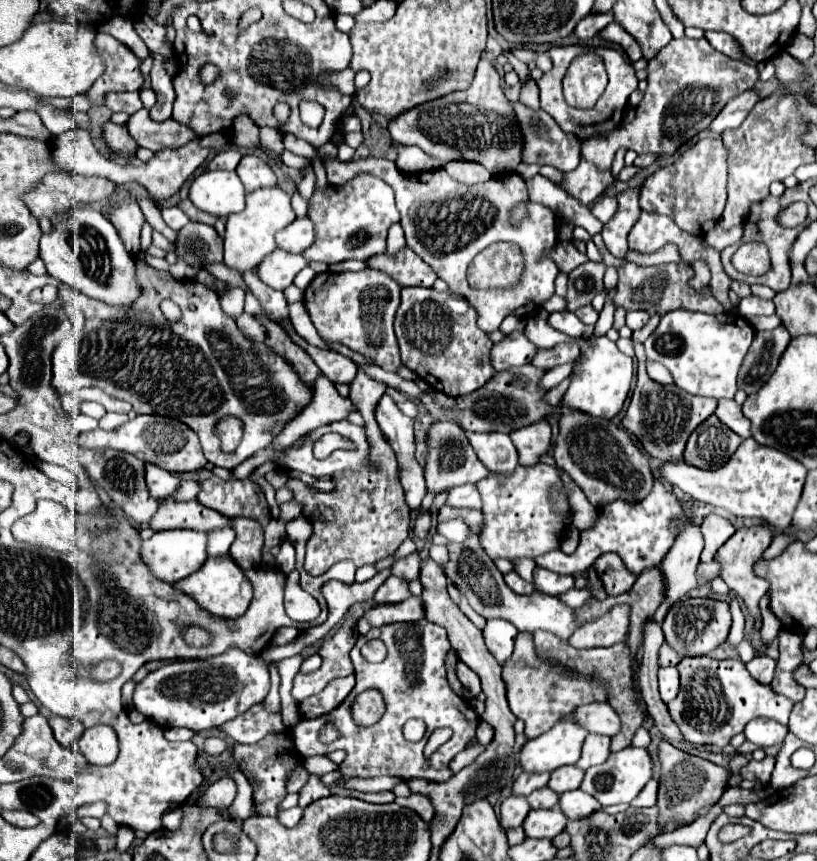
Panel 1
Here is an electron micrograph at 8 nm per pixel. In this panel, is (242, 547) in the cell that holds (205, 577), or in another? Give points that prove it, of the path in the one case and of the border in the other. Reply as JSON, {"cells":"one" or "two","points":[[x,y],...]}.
{"cells":"two","points":[[228,554],[232,556],[232,558],[236,560],[238,564],[240,564],[242,570],[247,571]]}

